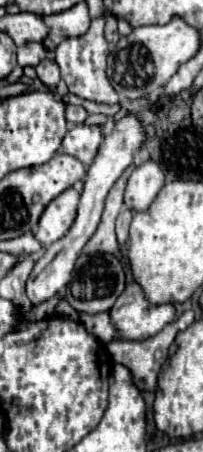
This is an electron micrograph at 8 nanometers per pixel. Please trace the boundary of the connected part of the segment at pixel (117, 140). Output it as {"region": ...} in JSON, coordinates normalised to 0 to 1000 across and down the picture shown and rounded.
{"region":[[[631,252],[621,261],[581,265],[552,296],[532,296],[512,305],[453,367],[433,372],[433,389],[424,389],[414,420],[404,420],[404,442],[384,456],[384,478],[374,478],[355,504],[335,509],[335,518],[315,527],[276,531],[266,540],[246,540],[217,553],[217,562],[177,575],[177,588],[128,624],[128,650],[167,677],[246,664],[296,637],[315,637],[345,624],[374,571],[394,566],[404,549],[424,544],[424,535],[453,527],[453,518],[483,504],[483,491],[493,491],[493,478],[512,465],[512,438],[532,434],[532,420],[562,412],[562,403],[591,394],[591,385],[650,363],[650,345],[700,323],[700,314],[709,314],[709,283],[660,252]]]}

